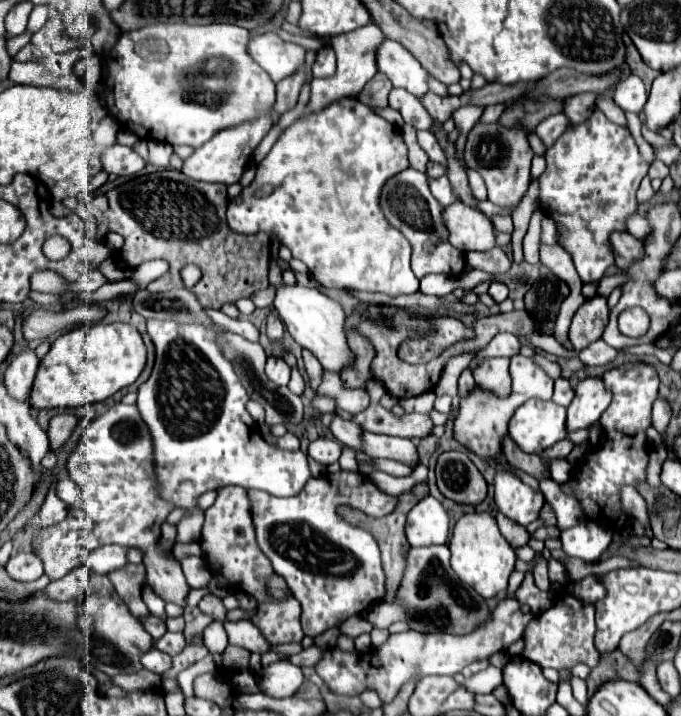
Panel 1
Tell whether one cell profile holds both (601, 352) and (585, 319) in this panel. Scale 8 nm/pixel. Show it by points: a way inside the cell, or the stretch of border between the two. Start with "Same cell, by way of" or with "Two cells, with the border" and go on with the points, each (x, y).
Two cells, with the border (578, 354), (580, 353), (580, 350), (582, 350), (582, 348), (587, 348), (590, 344), (592, 344), (592, 342), (601, 339)

